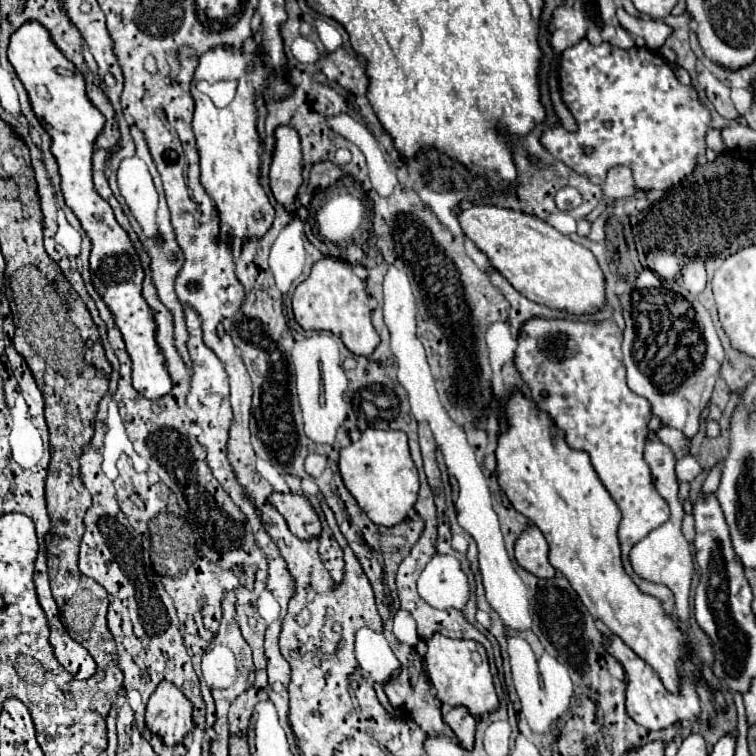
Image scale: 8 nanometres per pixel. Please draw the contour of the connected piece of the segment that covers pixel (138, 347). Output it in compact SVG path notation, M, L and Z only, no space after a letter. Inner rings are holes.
M28 21L18 31L14 31L14 35L10 37L8 59L28 91L34 113L38 115L38 119L44 121L44 129L52 137L52 153L58 161L66 205L72 209L82 229L92 239L92 283L102 295L108 309L114 313L114 321L126 341L126 349L132 359L134 389L146 399L156 401L172 389L172 379L166 369L166 359L156 343L156 323L152 309L142 297L144 269L128 233L118 225L112 207L96 193L92 183L94 143L104 129L106 119L88 99L84 75L80 75L74 63L56 47L56 43L52 43L52 37L48 35L48 29L44 25Z

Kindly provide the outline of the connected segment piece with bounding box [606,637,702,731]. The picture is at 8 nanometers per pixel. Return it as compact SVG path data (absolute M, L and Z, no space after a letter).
M610 637L606 639L606 649L624 665L626 669L626 681L628 681L628 691L626 691L626 709L630 713L630 717L644 725L650 731L658 731L658 729L666 729L674 723L682 723L682 721L690 721L696 723L702 717L702 709L700 709L700 699L696 689L690 683L682 683L680 695L672 695L660 681L660 677L656 675L656 671L650 665L642 665L642 659L628 647L622 643L620 637Z

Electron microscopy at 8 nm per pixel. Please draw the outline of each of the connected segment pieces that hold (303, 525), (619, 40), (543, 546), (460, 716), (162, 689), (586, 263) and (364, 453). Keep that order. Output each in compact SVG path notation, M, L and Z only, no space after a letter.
M272 493L270 503L282 513L290 531L298 539L314 539L322 535L320 517L304 495L294 493Z
M618 27L618 29L616 29L616 35L610 39L610 43L612 43L614 47L620 47L620 49L630 49L630 47L634 45L634 37L632 37L626 29Z
M528 527L516 541L516 563L540 579L552 579L554 567L548 561L548 543L538 527Z
M452 707L444 715L444 721L454 729L454 733L458 735L458 739L460 739L464 749L472 749L474 747L476 719L474 719L474 715L466 707Z
M162 681L146 705L146 725L152 733L160 735L166 745L176 745L192 729L192 703L172 683Z
M474 205L470 209L464 209L458 215L458 221L460 221L464 235L482 253L486 253L490 257L490 261L494 263L494 267L528 299L542 303L546 307L552 307L552 309L580 315L580 317L594 315L606 305L606 277L598 265L598 259L592 255L590 249L574 243L570 237L562 235L546 221L526 215L526 213L520 213L520 211L500 209L500 207L492 207L492 205Z
M366 429L362 437L340 451L340 475L372 523L392 527L400 523L418 499L418 469L408 451L404 431Z

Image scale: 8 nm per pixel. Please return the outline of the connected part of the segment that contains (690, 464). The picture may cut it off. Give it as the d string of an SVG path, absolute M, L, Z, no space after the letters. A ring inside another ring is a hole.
M688 451L682 459L678 459L678 463L676 463L678 481L692 481L700 471L702 471L702 469L700 469L696 457L694 457L690 451Z

